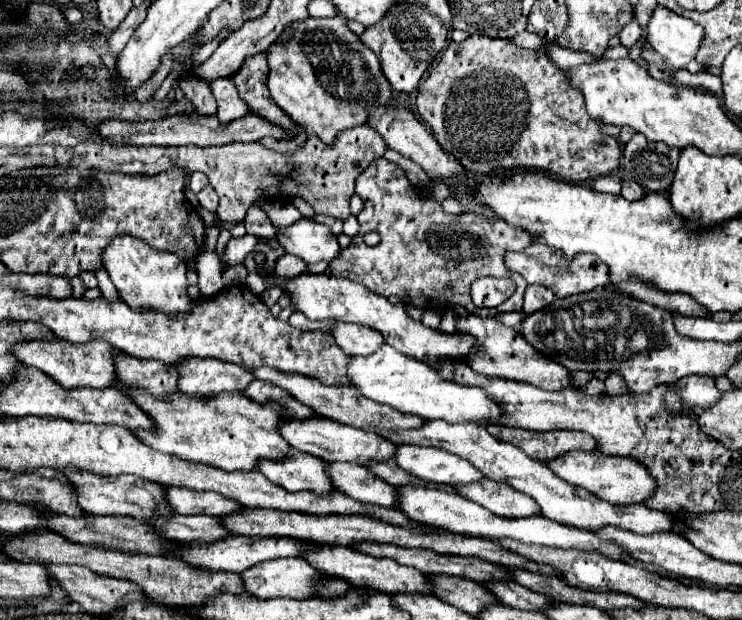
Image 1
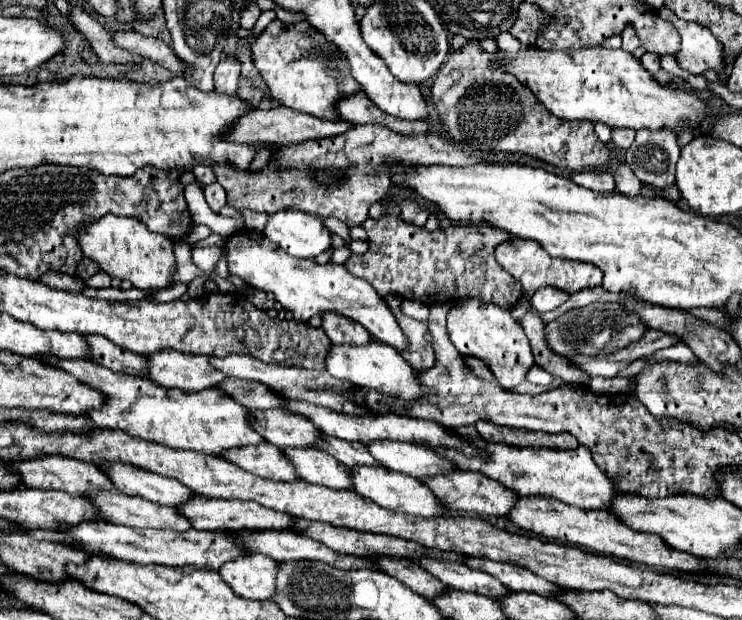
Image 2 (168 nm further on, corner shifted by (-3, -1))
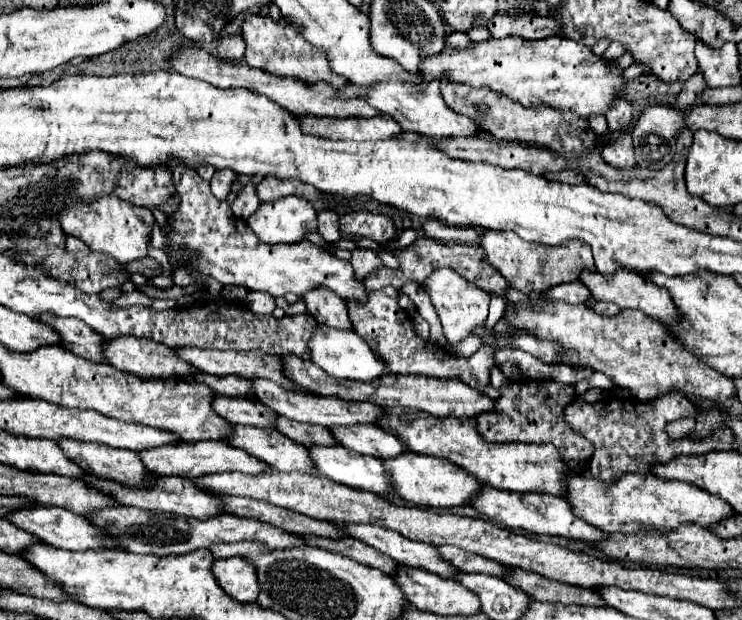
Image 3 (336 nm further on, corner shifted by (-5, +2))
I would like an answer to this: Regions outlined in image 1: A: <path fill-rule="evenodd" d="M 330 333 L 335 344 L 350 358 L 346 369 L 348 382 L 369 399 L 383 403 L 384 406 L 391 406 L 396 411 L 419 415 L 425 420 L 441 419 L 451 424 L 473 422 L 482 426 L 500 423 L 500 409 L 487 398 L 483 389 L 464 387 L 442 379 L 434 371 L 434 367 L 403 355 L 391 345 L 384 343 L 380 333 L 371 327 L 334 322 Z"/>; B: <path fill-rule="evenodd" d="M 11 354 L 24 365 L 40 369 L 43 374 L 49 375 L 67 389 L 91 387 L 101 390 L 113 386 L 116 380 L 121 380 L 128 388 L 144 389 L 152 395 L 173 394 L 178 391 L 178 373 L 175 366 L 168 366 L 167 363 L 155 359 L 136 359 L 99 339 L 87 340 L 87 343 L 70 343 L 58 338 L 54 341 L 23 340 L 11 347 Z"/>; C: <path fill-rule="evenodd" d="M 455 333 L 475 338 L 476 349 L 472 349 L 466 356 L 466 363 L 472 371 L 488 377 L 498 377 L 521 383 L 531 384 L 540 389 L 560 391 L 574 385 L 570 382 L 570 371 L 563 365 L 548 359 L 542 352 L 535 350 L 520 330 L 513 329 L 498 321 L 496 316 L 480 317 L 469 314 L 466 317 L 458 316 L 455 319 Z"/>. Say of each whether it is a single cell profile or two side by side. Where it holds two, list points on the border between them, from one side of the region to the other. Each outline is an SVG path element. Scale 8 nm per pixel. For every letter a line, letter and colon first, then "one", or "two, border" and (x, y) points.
A: two, border (384, 343), (370, 354), (355, 355), (350, 358)
B: two, border (115, 349), (113, 351), (113, 364), (114, 372), (118, 379)
C: one

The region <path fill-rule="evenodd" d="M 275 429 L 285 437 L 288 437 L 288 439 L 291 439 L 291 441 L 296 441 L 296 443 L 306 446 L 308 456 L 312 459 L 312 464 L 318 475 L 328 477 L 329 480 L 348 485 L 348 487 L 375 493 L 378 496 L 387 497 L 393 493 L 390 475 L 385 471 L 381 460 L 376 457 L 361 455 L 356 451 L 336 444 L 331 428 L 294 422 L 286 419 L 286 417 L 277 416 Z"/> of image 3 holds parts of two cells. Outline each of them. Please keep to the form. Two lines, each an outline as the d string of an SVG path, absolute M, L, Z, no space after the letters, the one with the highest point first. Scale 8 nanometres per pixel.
M277 416L275 429L291 441L301 445L318 444L332 446L336 444L331 428L324 428L316 424L294 422L286 417Z
M310 444L306 445L306 449L318 475L328 477L329 480L336 481L336 483L341 483L342 485L348 485L348 487L375 493L378 496L387 497L393 493L390 475L385 471L380 459L361 455L339 444L332 446Z

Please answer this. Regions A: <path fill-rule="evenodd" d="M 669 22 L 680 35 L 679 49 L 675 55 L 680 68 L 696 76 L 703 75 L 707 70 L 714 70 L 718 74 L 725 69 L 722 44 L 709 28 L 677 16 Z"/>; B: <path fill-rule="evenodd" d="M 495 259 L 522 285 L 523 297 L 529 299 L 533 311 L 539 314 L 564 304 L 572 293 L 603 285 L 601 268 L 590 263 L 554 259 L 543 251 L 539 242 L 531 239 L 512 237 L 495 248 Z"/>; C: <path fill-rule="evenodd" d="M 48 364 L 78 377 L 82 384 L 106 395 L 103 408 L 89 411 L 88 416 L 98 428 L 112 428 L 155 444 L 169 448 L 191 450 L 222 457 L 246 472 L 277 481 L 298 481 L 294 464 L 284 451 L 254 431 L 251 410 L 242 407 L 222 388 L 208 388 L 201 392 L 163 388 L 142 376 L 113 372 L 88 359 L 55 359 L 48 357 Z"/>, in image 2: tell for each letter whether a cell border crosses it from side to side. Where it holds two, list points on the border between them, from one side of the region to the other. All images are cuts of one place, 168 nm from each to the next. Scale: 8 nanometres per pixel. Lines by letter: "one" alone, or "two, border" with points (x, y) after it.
A: one
B: two, border (569, 294), (557, 287), (543, 286), (529, 299)
C: two, border (265, 441), (255, 446), (249, 444), (232, 447), (224, 450), (222, 456)

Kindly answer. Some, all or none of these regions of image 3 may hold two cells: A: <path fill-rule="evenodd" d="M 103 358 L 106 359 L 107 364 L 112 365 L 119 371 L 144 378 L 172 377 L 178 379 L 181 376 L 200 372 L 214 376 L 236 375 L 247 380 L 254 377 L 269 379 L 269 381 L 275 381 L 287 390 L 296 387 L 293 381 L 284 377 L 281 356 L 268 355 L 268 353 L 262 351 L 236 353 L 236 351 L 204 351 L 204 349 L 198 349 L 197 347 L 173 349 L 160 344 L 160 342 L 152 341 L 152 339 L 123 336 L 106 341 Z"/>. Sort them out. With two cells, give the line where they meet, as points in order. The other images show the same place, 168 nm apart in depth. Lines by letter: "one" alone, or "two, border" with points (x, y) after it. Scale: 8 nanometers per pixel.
A: two, border (174, 349), (178, 357), (191, 364), (198, 371)

